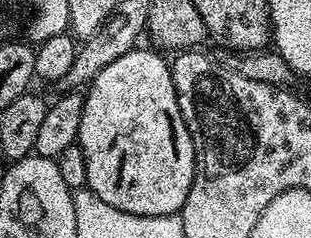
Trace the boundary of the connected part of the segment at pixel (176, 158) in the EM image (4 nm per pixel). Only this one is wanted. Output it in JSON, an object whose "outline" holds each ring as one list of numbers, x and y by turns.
{"outline":[[135,49,124,53,124,57,116,57,116,61,112,61,112,65,104,65,104,69,100,69,98,76,90,80,84,91,86,100,84,101,84,111,80,117,77,146,82,148,84,161,88,165,86,187,93,191,96,197,100,197,100,201,108,201,108,205,133,215,176,215,181,212,184,201,188,197,188,189,194,180,194,146,192,137,184,125,184,117,180,113,178,94,170,76,170,63,167,60,162,60,165,58,157,50,149,50]]}

